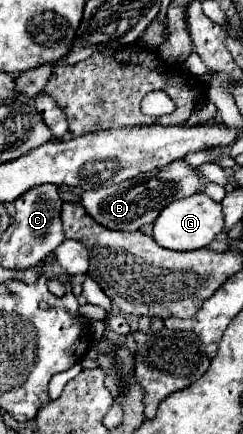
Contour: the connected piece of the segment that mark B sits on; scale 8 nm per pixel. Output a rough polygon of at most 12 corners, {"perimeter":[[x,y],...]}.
{"perimeter":[[182,159],[118,187],[82,193],[100,225],[138,231],[200,191]]}

